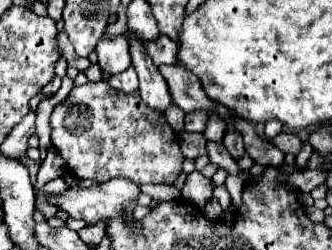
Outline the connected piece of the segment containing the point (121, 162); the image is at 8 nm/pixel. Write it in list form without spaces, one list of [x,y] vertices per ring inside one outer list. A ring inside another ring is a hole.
[[[86,82],[82,86],[74,86],[64,102],[60,102],[50,118],[52,124],[52,146],[66,160],[68,170],[78,178],[90,180],[110,180],[116,176],[126,176],[136,184],[172,184],[182,172],[184,156],[180,152],[180,140],[174,130],[168,126],[166,118],[160,112],[150,110],[138,92],[122,94],[100,82]]]

